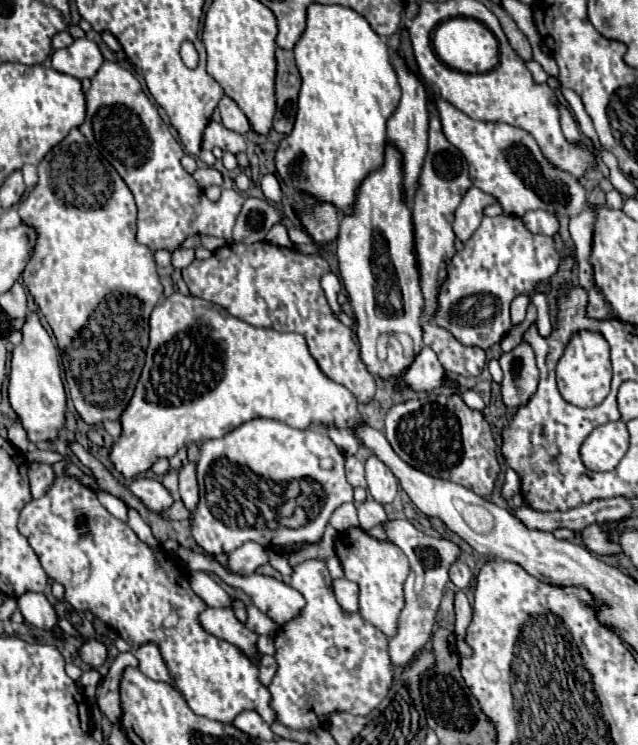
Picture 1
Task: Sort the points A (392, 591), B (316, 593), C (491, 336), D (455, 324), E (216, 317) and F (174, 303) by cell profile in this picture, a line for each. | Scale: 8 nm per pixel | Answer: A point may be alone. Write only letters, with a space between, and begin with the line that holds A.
A
B
C D
E F

